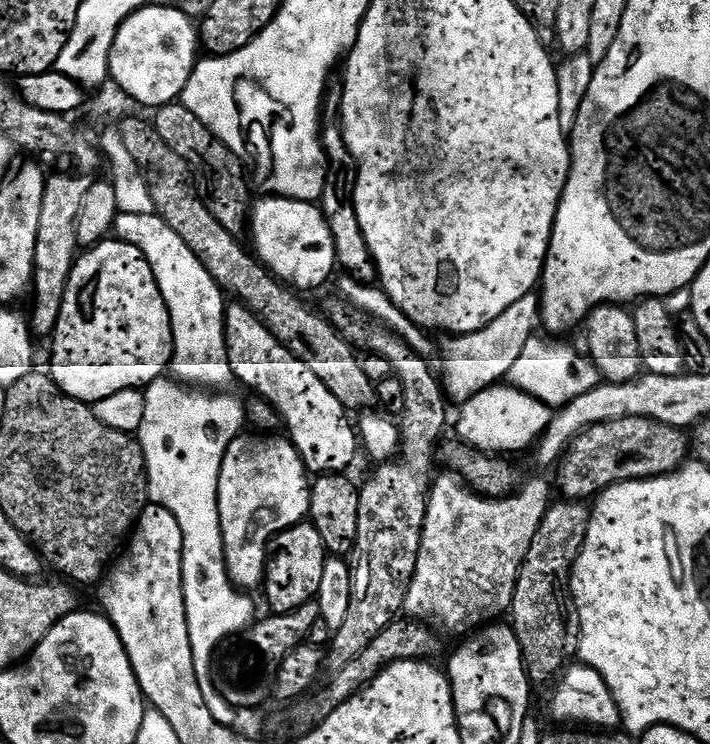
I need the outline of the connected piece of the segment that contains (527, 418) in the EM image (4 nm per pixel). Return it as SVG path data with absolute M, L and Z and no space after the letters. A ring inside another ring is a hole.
M493 386L479 392L473 400L463 401L460 417L455 417L454 428L463 443L480 452L512 454L523 448L531 449L544 435L554 415L553 409L538 398L511 386Z

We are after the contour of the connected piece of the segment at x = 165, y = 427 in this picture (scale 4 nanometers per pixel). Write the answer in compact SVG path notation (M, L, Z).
M161 378L143 389L146 414L138 433L148 467L148 499L178 518L182 526L182 582L190 646L201 682L212 674L218 649L229 638L252 627L258 613L251 595L241 594L228 577L222 526L218 514L218 482L230 442L241 435L246 408L232 394L213 394Z

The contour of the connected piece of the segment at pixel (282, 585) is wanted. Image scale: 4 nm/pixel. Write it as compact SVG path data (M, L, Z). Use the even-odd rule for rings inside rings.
M301 522L282 530L268 543L268 561L264 567L262 592L268 595L273 613L298 610L306 602L315 600L318 586L322 586L322 566L326 559L322 534L311 522Z

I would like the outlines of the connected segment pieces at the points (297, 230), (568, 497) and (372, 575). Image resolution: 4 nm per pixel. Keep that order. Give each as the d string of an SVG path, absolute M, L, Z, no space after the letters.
M271 194L250 208L250 236L254 255L277 280L293 289L320 288L328 280L328 271L337 267L334 238L324 213L307 200L288 200Z
M618 418L614 422L602 422L590 426L578 438L572 440L572 445L564 451L555 465L556 484L565 501L584 502L595 498L612 484L621 484L627 480L650 480L654 476L663 476L685 463L690 456L690 440L681 429L666 426L650 418Z
M337 298L328 306L326 311L327 319L337 328L344 339L357 349L365 348L365 353L381 356L390 362L395 379L402 382L402 390L406 390L406 406L404 415L398 424L400 433L400 450L398 455L379 465L380 468L365 484L359 485L360 497L358 498L358 538L350 553L350 567L352 569L352 585L350 586L350 611L346 613L346 619L342 626L334 629L332 643L326 652L327 667L332 670L339 670L346 666L354 658L386 630L393 620L401 615L404 607L404 599L408 593L410 582L414 578L414 570L418 566L418 550L422 542L422 530L424 529L424 519L428 509L428 493L432 487L434 471L432 472L432 454L441 443L440 435L444 432L444 427L449 427L450 416L444 409L446 397L443 392L438 376L432 373L429 361L418 355L405 340L396 335L395 332L384 327L378 320L373 320L371 316L360 313L351 304L343 299Z

